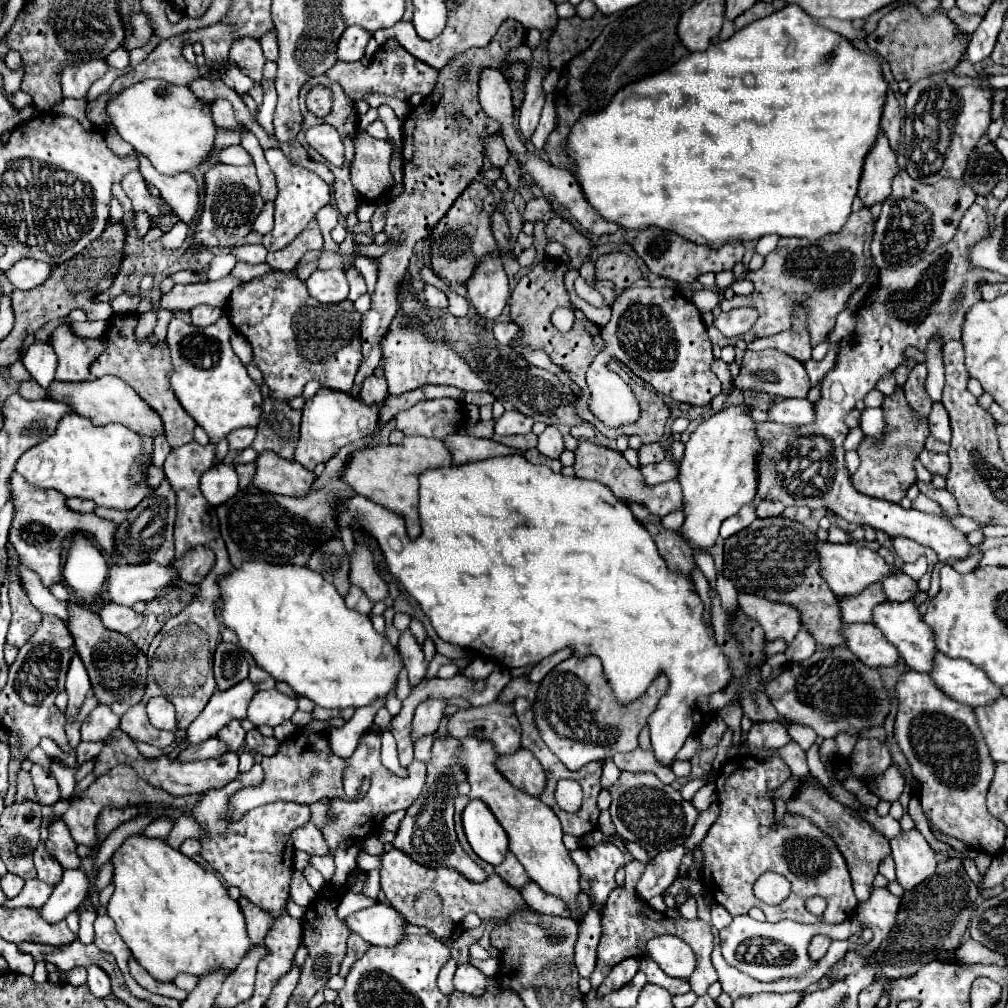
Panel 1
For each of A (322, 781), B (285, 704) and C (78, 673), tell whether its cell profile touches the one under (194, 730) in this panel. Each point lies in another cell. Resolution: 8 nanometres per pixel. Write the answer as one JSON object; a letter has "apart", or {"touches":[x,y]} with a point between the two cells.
{"A":"apart","B":{"touches":[249,704]},"C":"apart"}

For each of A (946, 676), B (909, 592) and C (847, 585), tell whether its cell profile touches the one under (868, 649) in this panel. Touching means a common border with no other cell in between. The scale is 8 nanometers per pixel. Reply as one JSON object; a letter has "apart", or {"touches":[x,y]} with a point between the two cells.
{"A":"apart","B":"apart","C":"apart"}

